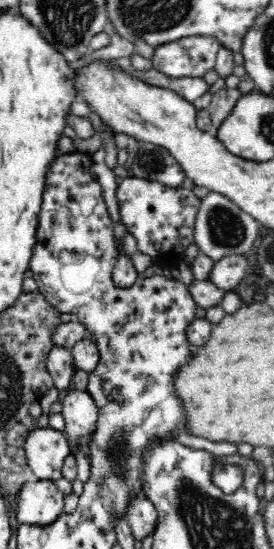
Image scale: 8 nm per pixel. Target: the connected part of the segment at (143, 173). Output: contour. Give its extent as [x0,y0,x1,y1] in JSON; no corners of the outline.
[132,142,186,188]

